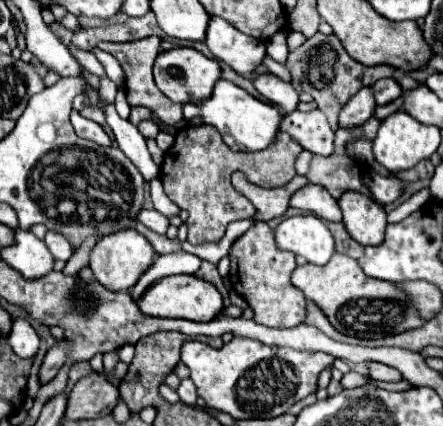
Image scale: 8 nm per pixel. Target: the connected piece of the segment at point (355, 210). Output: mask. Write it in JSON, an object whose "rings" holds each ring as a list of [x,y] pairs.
{"rings":[[[346,192],[338,204],[344,214],[344,226],[356,242],[362,246],[378,246],[384,242],[388,222],[386,210],[378,202],[360,192]]]}

